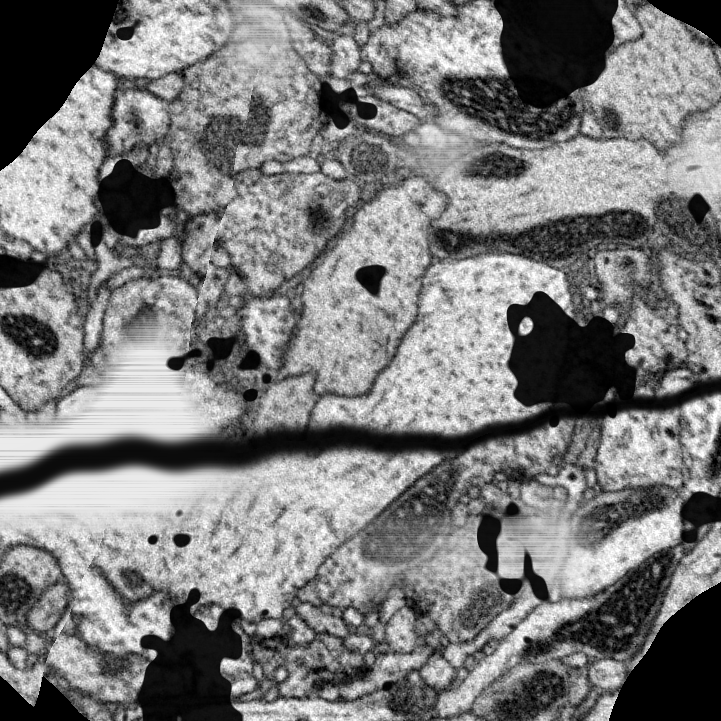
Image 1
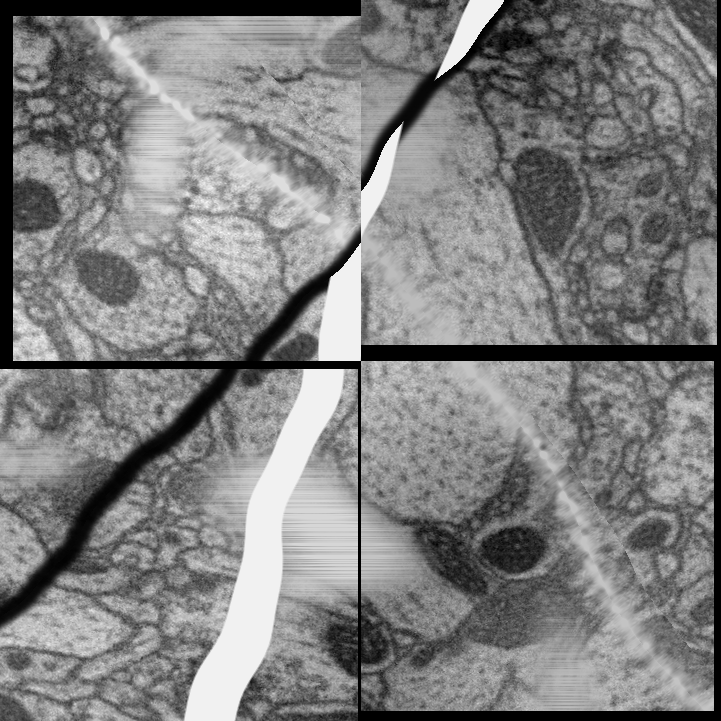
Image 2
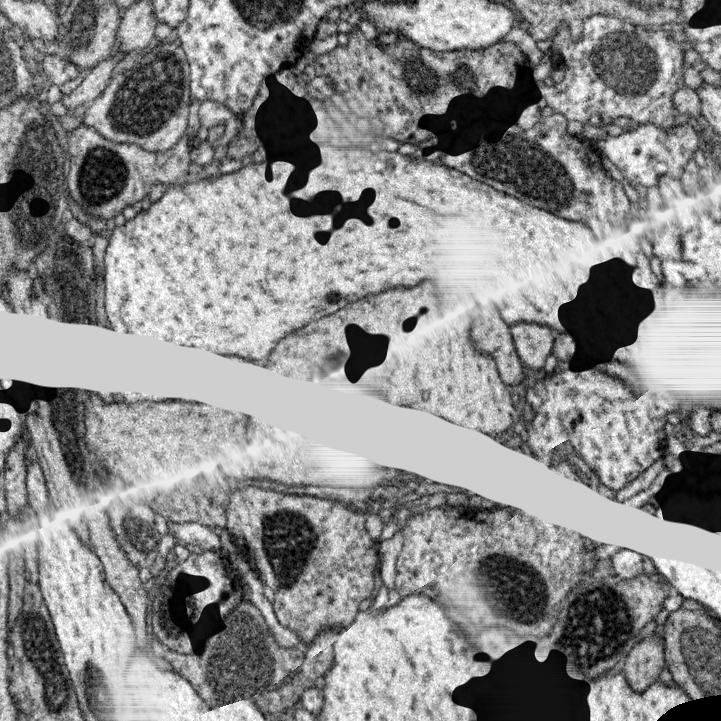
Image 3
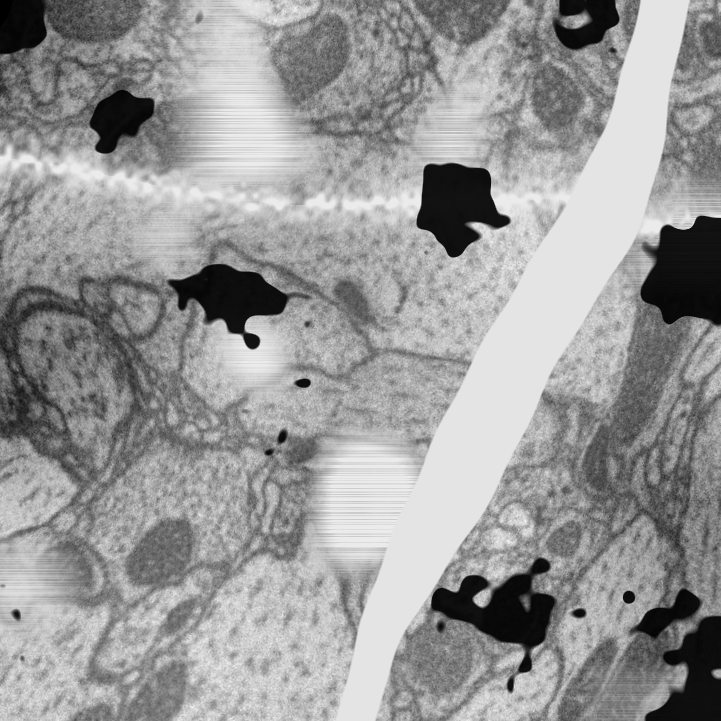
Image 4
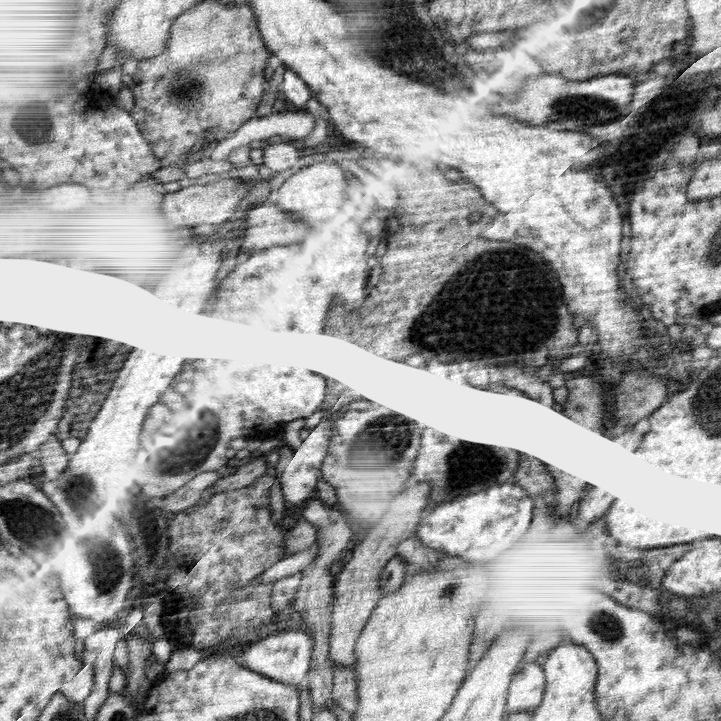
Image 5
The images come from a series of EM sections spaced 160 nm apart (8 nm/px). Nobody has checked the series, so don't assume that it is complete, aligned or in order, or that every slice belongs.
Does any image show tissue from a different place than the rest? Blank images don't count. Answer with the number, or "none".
5

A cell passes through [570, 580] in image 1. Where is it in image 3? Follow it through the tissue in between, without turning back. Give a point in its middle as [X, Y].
[454, 18]

